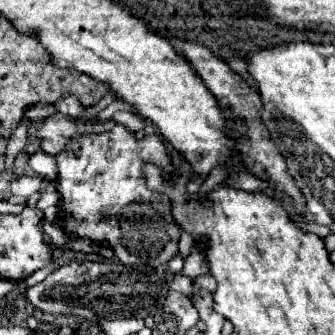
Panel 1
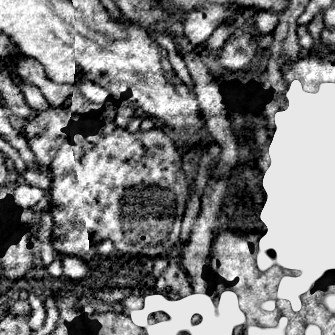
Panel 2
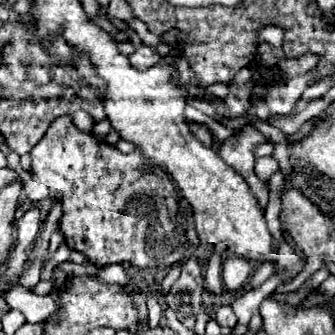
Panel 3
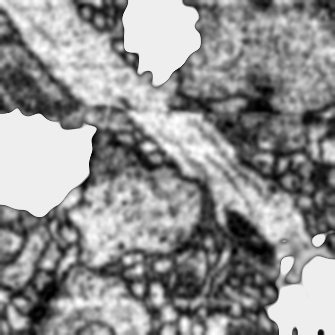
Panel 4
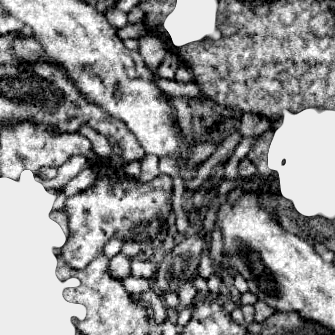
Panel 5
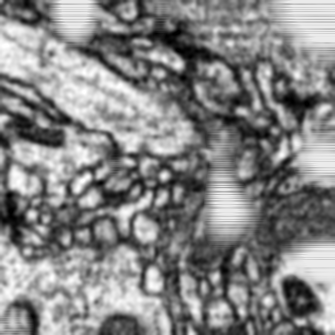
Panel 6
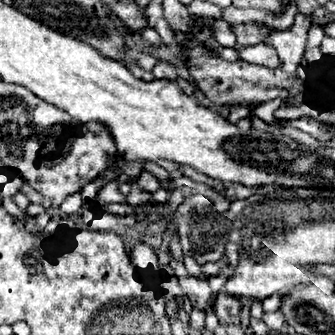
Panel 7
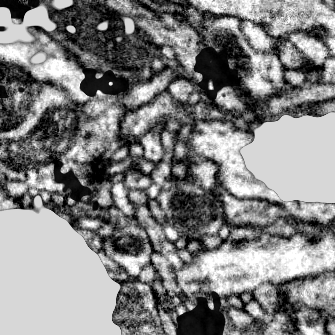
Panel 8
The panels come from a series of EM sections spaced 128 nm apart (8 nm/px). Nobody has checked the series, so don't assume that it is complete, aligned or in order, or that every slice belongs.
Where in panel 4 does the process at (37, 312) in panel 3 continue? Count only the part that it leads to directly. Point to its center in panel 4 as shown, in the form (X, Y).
(2, 295)

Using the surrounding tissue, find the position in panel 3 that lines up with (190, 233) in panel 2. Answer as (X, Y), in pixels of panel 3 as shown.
(205, 248)

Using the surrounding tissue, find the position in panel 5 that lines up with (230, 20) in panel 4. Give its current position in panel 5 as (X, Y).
(247, 20)

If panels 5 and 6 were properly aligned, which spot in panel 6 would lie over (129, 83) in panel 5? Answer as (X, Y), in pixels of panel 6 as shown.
(116, 80)

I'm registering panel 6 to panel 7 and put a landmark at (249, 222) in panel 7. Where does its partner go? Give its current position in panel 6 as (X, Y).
(272, 232)

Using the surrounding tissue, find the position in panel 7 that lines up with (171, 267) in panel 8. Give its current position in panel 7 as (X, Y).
(181, 274)

